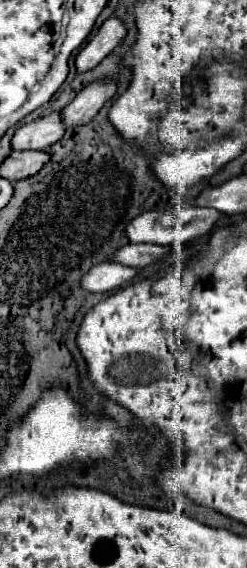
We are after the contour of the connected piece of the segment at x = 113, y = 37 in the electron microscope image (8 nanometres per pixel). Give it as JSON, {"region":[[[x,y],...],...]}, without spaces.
{"region":[[[110,16],[110,18],[100,26],[98,34],[96,34],[90,42],[86,42],[86,44],[82,46],[82,50],[78,52],[78,56],[76,56],[76,60],[74,60],[76,72],[80,74],[80,72],[86,72],[86,70],[96,68],[96,66],[100,64],[100,60],[106,58],[106,56],[122,42],[124,34],[126,34],[124,24],[122,24],[118,18]]]}

